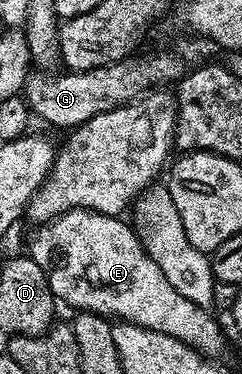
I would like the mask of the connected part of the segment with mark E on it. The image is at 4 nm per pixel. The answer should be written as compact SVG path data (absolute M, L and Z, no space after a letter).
M69 211L49 225L42 225L30 239L28 254L31 259L44 269L44 277L48 277L48 285L52 289L55 300L75 307L75 312L91 311L94 315L105 315L126 323L135 323L144 329L152 329L160 333L168 333L190 347L202 352L207 357L218 357L222 351L222 327L209 314L207 308L192 305L188 297L180 297L176 289L160 273L160 265L152 261L142 243L138 240L135 228L125 218L117 215L101 215L98 211Z

